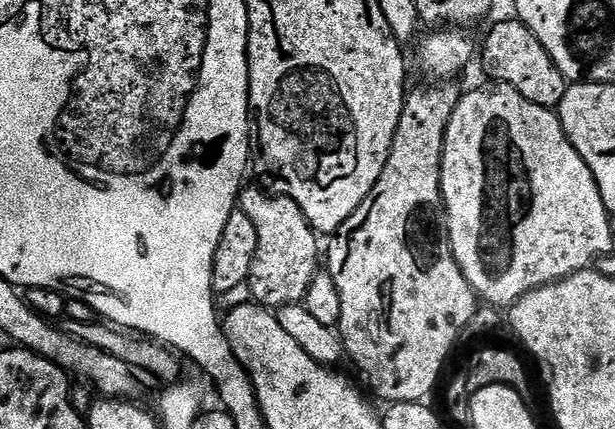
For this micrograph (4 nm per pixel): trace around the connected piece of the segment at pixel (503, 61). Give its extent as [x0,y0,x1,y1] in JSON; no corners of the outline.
[480,19,568,109]

